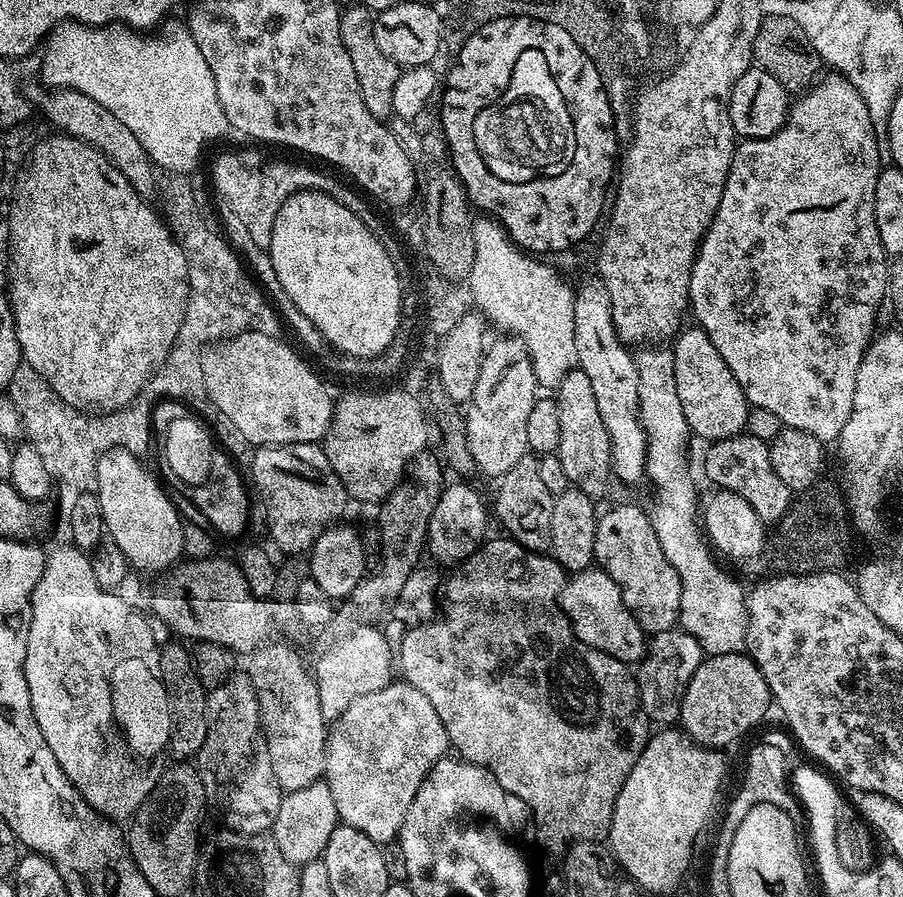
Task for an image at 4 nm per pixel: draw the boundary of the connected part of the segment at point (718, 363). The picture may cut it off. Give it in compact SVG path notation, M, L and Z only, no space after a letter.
M699 326L691 327L685 327L671 345L674 383L678 386L678 399L682 402L682 414L686 414L689 433L693 437L701 436L704 442L739 436L748 427L750 405L746 394L742 386L738 386L738 378L730 374L730 366L726 366L722 354L718 354L714 342L710 342L708 335Z

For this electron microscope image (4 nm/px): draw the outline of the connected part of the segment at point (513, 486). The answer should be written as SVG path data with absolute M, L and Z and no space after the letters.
M529 454L518 458L506 474L499 477L500 489L496 492L496 508L494 504L494 516L504 523L504 528L511 539L517 540L523 548L532 552L544 552L552 543L552 501L550 490L542 482L538 466L540 456Z

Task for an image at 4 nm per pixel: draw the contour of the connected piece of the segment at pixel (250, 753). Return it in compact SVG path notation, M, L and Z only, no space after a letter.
M233 674L226 682L211 689L206 696L208 729L206 742L194 757L204 795L216 800L229 829L246 834L267 833L282 799L282 789L274 776L267 740L260 723L259 694L247 675Z

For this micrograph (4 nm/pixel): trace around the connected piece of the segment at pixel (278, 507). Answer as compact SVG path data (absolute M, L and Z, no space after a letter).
M269 444L253 451L250 484L264 503L268 532L284 552L304 552L341 519L350 497L330 466L323 447L315 444Z

